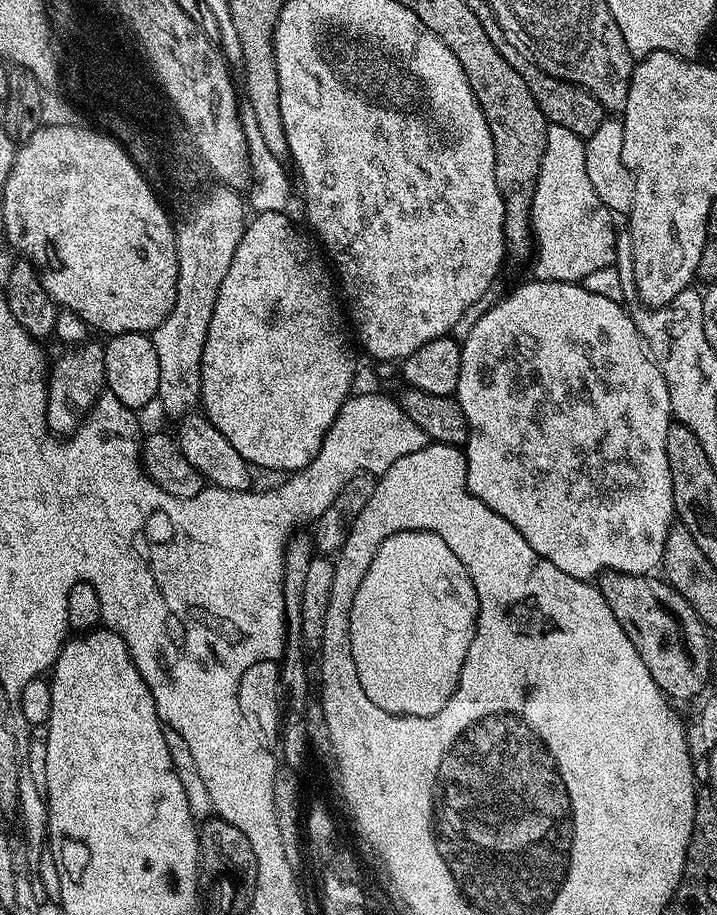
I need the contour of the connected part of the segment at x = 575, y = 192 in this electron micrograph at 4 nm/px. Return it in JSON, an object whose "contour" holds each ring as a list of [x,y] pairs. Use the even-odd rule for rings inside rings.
{"contour":[[[549,124],[546,150],[542,154],[542,166],[538,170],[532,199],[532,238],[536,256],[534,276],[537,280],[557,280],[567,284],[584,282],[587,276],[610,267],[616,260],[616,272],[620,275],[619,295],[625,301],[635,301],[637,294],[636,275],[632,269],[632,238],[631,235],[623,234],[616,240],[616,228],[612,225],[613,213],[598,198],[586,174],[584,145],[585,141],[578,134],[557,124]]]}

